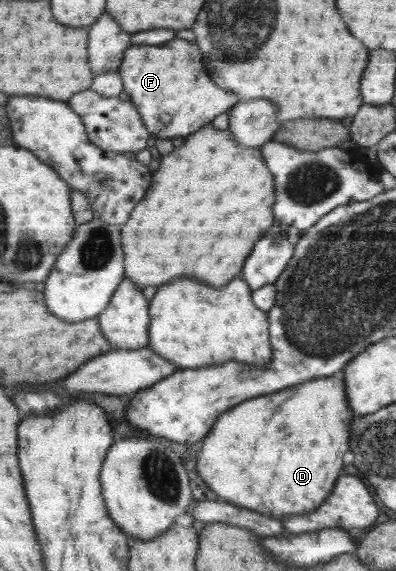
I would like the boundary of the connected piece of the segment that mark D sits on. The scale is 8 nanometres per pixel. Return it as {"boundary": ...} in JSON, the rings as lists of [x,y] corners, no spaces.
{"boundary":[[[343,371],[300,383],[297,387],[291,386],[289,389],[283,389],[283,391],[273,393],[273,395],[263,395],[263,397],[249,399],[247,403],[239,403],[239,407],[233,407],[216,419],[211,432],[200,442],[195,453],[195,457],[199,457],[196,470],[201,473],[202,480],[211,487],[211,491],[215,491],[223,500],[233,504],[239,503],[239,505],[249,507],[249,509],[253,509],[253,505],[255,505],[255,511],[269,517],[275,517],[275,519],[281,519],[283,513],[285,515],[307,514],[307,511],[312,512],[315,507],[318,508],[323,503],[323,499],[327,499],[335,481],[337,481],[337,477],[339,477],[339,471],[343,469],[343,455],[349,451],[349,431],[354,416],[345,393],[345,374],[343,374]]]}

